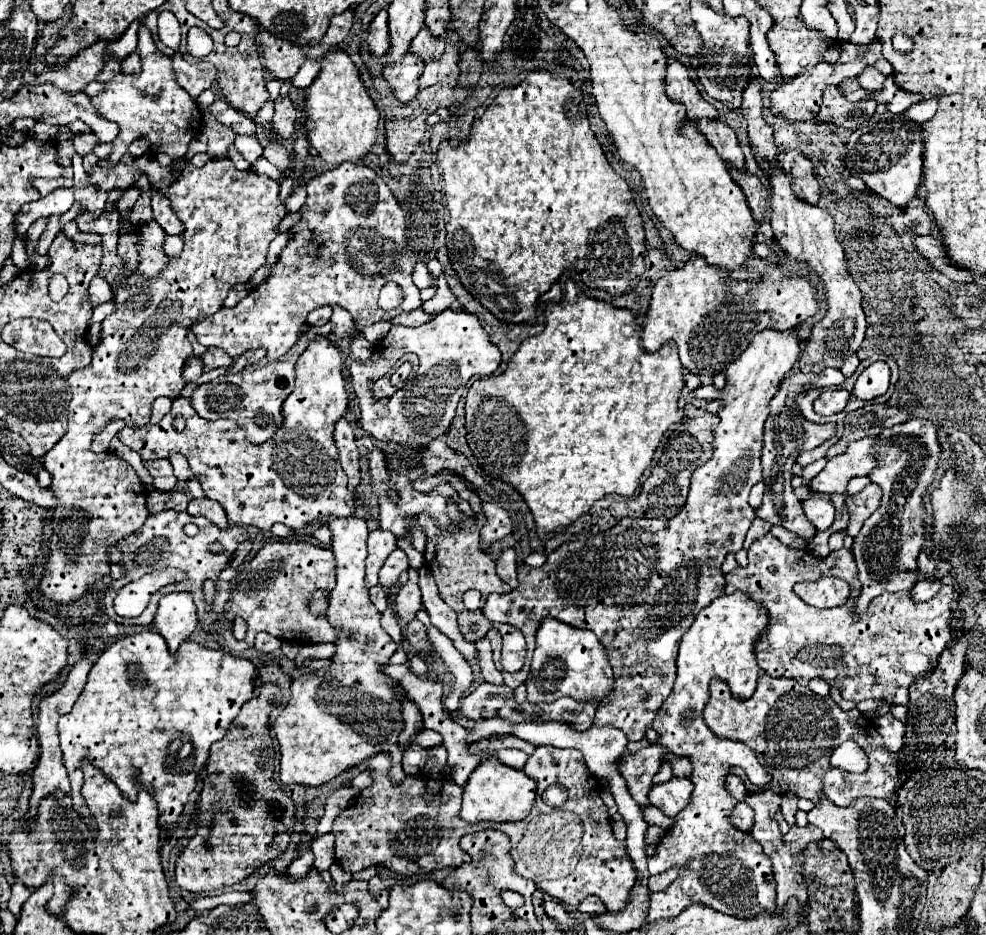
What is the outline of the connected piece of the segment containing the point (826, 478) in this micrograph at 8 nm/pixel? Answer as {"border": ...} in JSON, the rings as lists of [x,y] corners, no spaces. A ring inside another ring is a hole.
{"border":[[[862,438],[848,446],[848,450],[840,456],[834,456],[826,462],[824,470],[812,480],[814,490],[820,492],[846,492],[846,484],[854,476],[866,476],[872,466],[876,466],[872,458],[872,446],[876,438]]]}

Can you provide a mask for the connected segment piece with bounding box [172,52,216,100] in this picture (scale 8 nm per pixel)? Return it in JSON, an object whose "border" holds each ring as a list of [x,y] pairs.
{"border":[[[180,52],[172,56],[176,76],[180,80],[180,86],[196,100],[204,90],[212,88],[216,82],[216,66],[210,62],[200,62],[200,64],[190,64],[182,58]]]}

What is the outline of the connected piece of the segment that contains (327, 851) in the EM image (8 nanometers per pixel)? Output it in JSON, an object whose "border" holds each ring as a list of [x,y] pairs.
{"border":[[[324,834],[312,840],[312,852],[316,856],[314,866],[322,872],[328,870],[334,864],[334,850],[332,850],[334,842],[332,842],[332,834]]]}

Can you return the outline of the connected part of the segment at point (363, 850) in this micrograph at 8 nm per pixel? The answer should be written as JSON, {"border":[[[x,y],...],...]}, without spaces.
{"border":[[[376,756],[362,764],[366,770],[372,772],[372,786],[364,788],[356,802],[342,810],[338,818],[334,820],[332,834],[336,838],[336,860],[340,866],[354,874],[358,870],[364,870],[368,866],[384,866],[392,872],[398,872],[402,876],[414,876],[414,874],[428,874],[432,870],[440,870],[446,866],[460,866],[464,860],[468,862],[468,854],[464,854],[458,846],[460,838],[466,836],[466,830],[486,830],[490,828],[490,822],[482,824],[466,824],[458,812],[461,810],[463,788],[458,788],[454,782],[446,780],[426,780],[420,776],[408,776],[400,786],[392,786],[388,782],[388,758]]]}

